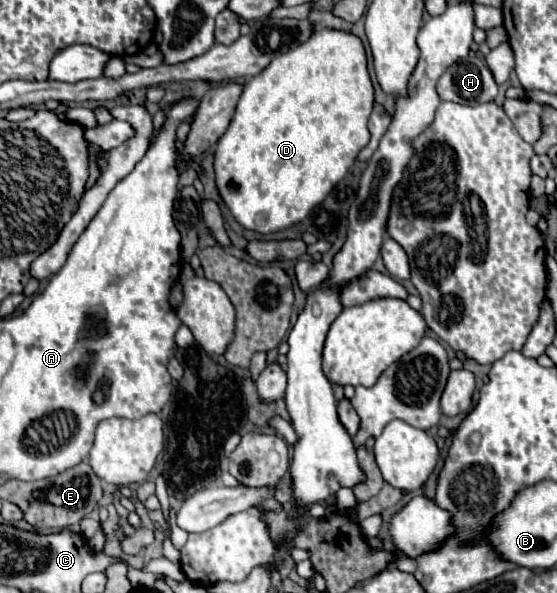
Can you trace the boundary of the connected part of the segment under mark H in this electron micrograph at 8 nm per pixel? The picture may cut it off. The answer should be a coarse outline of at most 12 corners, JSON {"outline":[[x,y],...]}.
{"outline":[[467,57],[437,81],[443,101],[477,105],[497,97],[481,59]]}

